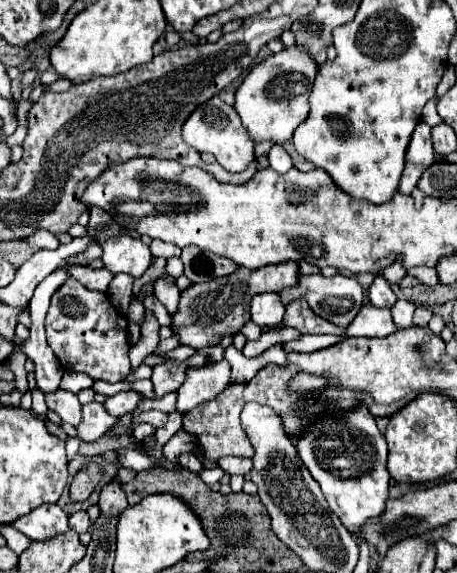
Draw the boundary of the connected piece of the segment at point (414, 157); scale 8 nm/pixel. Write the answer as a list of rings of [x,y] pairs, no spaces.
[[[419,123],[413,131],[411,143],[407,147],[407,163],[405,163],[405,175],[401,177],[399,191],[405,195],[411,195],[415,189],[421,173],[433,165],[435,151],[433,151],[433,139],[431,139],[431,127],[427,123]]]

